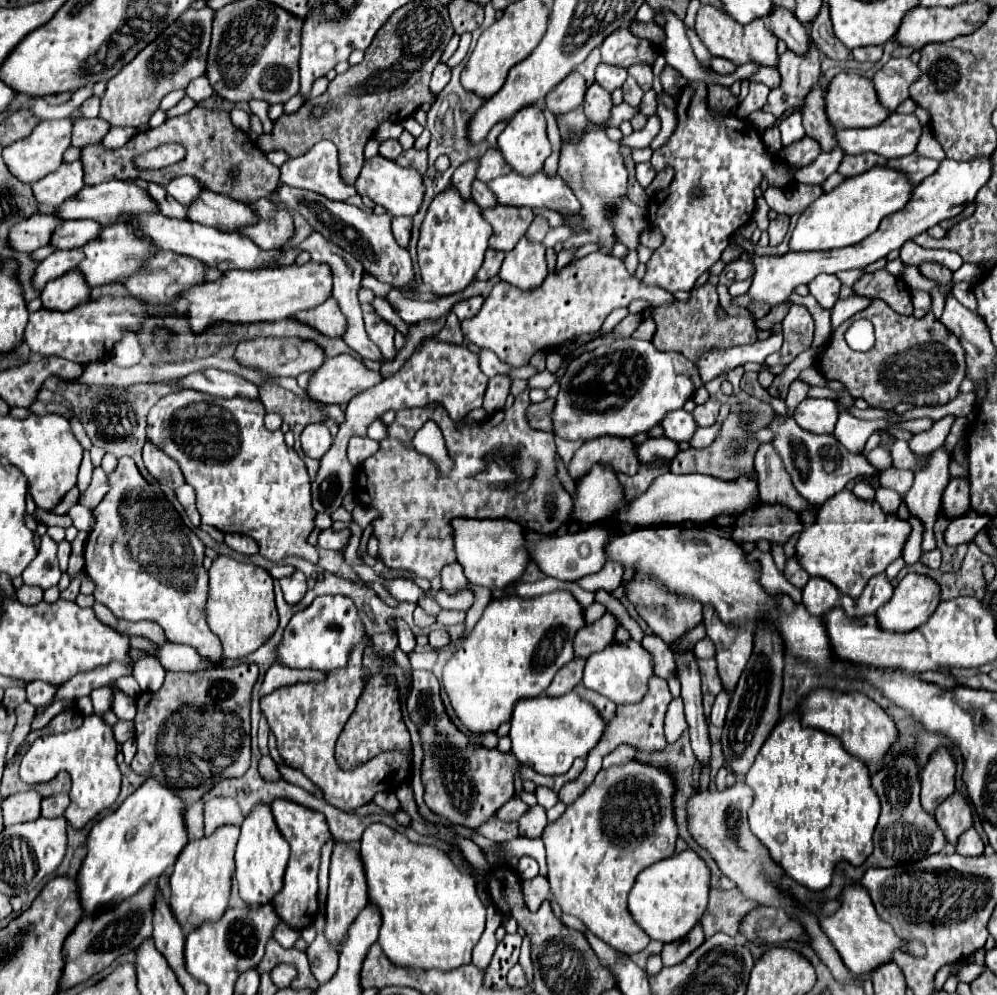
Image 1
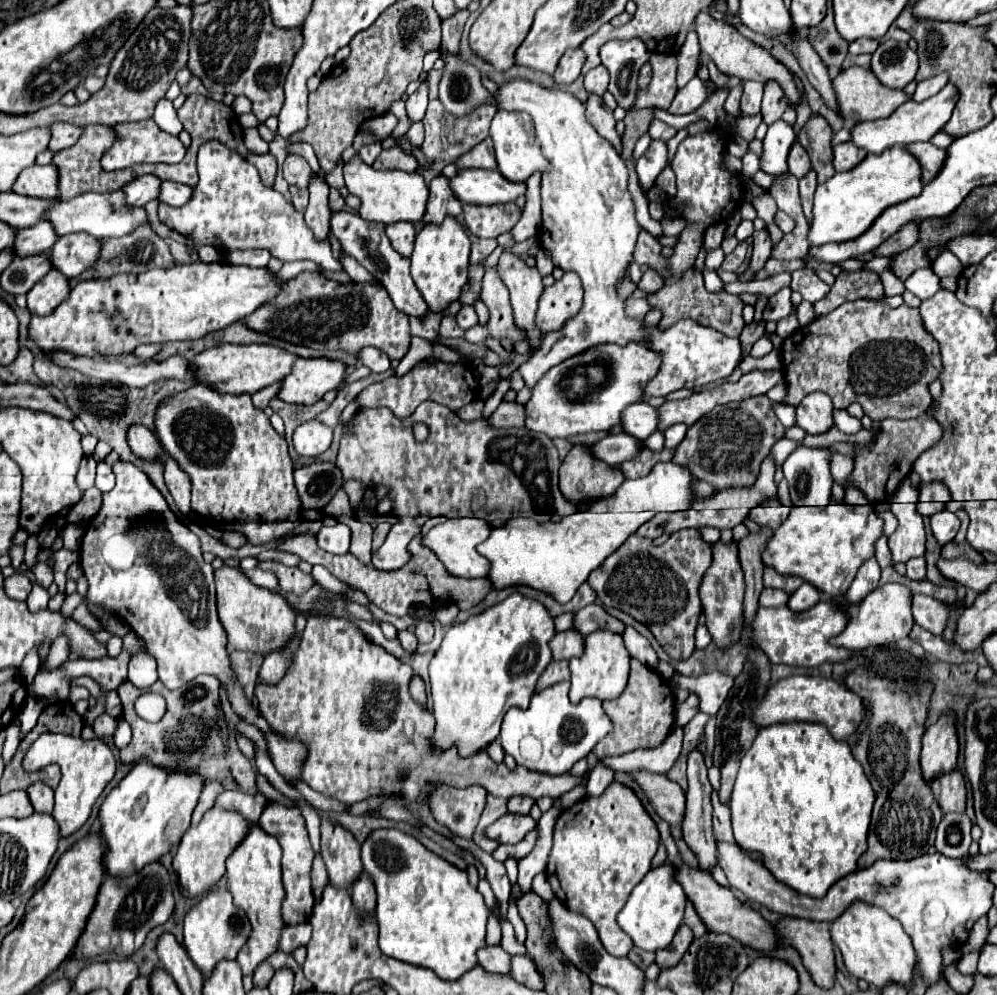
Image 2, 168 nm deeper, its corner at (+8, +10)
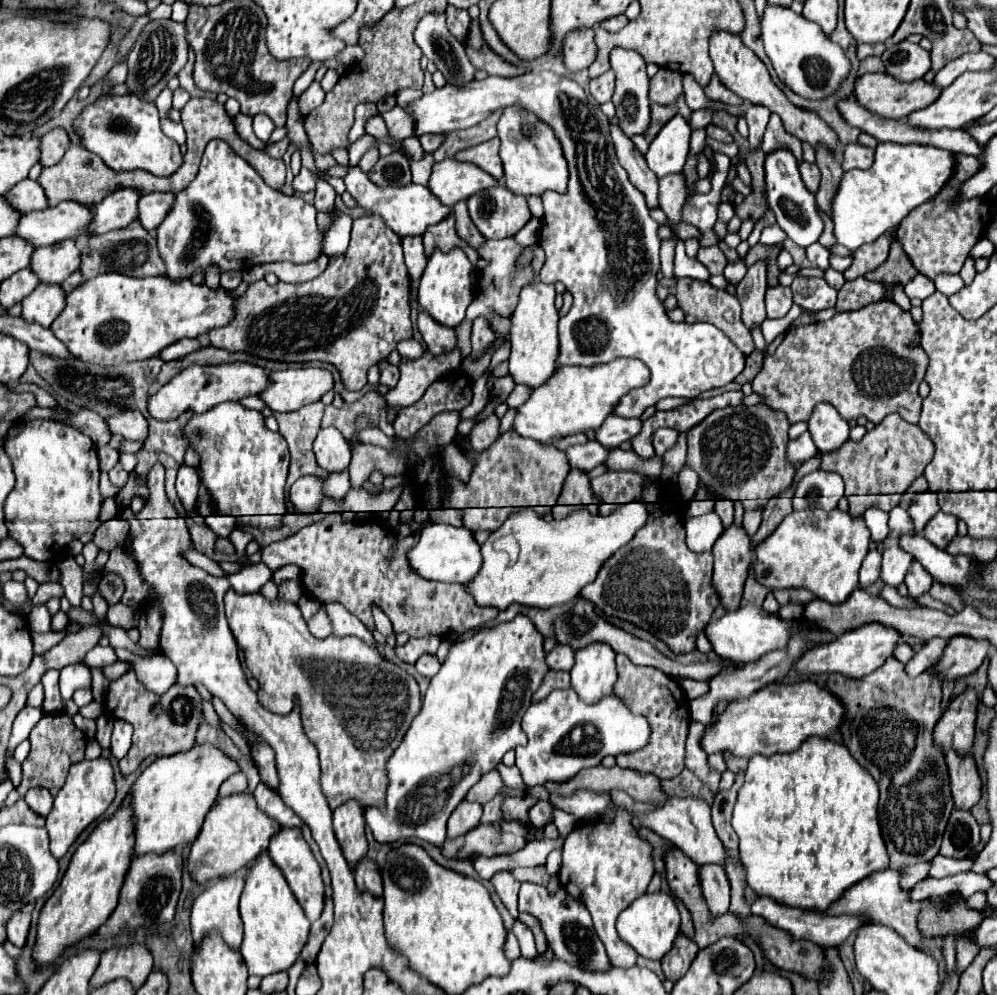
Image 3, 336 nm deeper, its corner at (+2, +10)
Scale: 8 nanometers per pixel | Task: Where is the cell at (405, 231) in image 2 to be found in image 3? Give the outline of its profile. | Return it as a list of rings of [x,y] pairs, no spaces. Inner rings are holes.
[[[406,236],[402,240],[402,248],[404,248],[404,262],[406,262],[410,278],[420,280],[420,276],[422,276],[422,272],[426,268],[422,238],[420,236]]]

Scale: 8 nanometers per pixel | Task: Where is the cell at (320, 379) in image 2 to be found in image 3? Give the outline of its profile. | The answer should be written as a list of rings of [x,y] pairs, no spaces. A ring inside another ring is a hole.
[[[288,368],[270,376],[270,386],[258,396],[272,412],[294,412],[306,404],[318,402],[324,392],[332,390],[334,380],[322,368]]]

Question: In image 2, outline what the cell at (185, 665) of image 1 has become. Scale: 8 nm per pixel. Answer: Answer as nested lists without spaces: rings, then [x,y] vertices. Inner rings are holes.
[[[128,632],[128,634],[124,634],[122,636],[122,648],[124,648],[124,652],[128,652],[128,654],[138,654],[138,652],[148,652],[146,650],[146,642],[142,640],[142,636],[138,636],[136,632]]]

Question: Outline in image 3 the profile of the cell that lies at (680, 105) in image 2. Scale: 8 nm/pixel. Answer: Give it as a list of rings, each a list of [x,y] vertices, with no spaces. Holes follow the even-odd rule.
[[[676,114],[652,140],[646,162],[658,178],[682,172],[690,148],[690,132],[688,122]]]

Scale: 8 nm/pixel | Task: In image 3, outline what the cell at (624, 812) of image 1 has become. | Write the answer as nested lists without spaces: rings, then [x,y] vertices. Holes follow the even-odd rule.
[[[624,808],[616,810],[614,822],[580,824],[580,828],[576,828],[564,840],[564,860],[558,872],[558,880],[568,890],[568,894],[580,900],[592,914],[594,930],[606,948],[610,964],[622,968],[636,966],[636,952],[632,952],[628,944],[618,940],[616,918],[628,904],[646,894],[652,876],[652,848],[648,842],[638,838],[638,832],[630,824],[630,812]]]

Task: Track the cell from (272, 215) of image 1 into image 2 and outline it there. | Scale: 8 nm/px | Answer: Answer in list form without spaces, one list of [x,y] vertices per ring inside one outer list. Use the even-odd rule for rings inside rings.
[[[210,140],[202,144],[197,154],[197,170],[200,180],[194,187],[194,196],[182,208],[172,208],[164,202],[158,204],[160,222],[178,230],[180,234],[192,234],[198,244],[222,242],[224,250],[246,250],[246,248],[266,248],[272,256],[282,262],[292,260],[314,260],[328,272],[342,272],[342,264],[334,260],[330,252],[330,242],[318,244],[310,228],[286,198],[260,182],[258,170],[250,166],[238,152],[230,150],[222,142]]]

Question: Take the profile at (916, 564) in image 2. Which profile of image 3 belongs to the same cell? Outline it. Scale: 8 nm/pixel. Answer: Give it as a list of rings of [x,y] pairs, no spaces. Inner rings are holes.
[[[914,562],[906,572],[904,584],[908,586],[908,596],[912,600],[918,600],[932,588],[932,576],[928,576],[928,572],[924,572],[924,568],[920,568],[918,562]]]

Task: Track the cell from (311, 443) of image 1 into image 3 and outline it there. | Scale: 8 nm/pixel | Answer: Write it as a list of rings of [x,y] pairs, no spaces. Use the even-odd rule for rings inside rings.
[[[324,428],[314,442],[318,466],[330,474],[344,472],[350,464],[350,446],[336,428]]]

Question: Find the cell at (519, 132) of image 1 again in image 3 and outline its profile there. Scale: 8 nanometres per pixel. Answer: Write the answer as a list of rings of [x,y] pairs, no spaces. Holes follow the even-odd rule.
[[[522,106],[504,108],[498,120],[498,138],[500,138],[500,158],[504,164],[504,182],[510,192],[522,196],[542,196],[548,190],[566,192],[568,184],[568,162],[564,158],[560,140],[554,130],[540,122],[534,114]]]

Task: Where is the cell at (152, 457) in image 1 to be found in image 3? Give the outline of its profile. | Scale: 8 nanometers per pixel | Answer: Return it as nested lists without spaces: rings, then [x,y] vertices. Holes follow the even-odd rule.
[[[124,410],[110,418],[106,418],[106,424],[112,434],[120,434],[126,440],[146,440],[148,438],[148,422],[138,410]]]

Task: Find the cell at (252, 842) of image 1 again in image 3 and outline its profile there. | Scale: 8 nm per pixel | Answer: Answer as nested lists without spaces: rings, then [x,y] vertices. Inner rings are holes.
[[[268,852],[260,854],[254,866],[246,874],[246,886],[240,898],[240,918],[244,924],[244,940],[240,954],[254,976],[270,976],[274,972],[288,970],[308,942],[310,920],[304,916],[298,900],[292,896],[280,868],[276,868]]]

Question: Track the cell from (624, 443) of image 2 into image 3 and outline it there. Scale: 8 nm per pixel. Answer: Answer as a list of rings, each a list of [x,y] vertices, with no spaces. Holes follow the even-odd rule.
[[[588,440],[582,446],[572,446],[566,450],[566,458],[570,464],[570,470],[582,470],[588,472],[592,468],[596,468],[598,464],[602,464],[606,460],[610,450],[600,448],[600,444],[596,444],[594,440]]]

